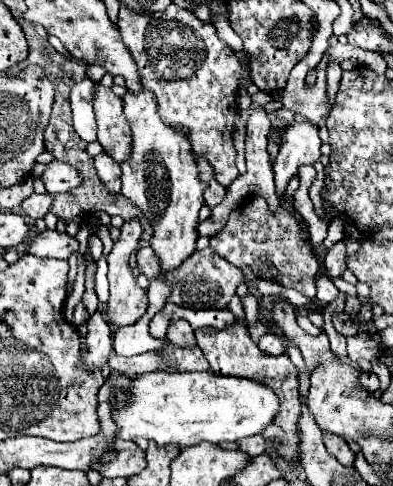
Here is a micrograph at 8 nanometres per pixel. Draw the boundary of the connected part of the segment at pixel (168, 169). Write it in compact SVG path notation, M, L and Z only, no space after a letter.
M127 91L123 97L123 111L131 125L133 143L129 159L121 165L121 193L129 197L149 219L155 229L151 247L161 259L161 269L173 271L195 251L195 227L199 223L203 189L207 189L207 183L199 177L197 161L191 157L191 145L187 145L187 133L179 133L179 129L167 129L167 125L163 125L155 105L155 95L151 91Z

